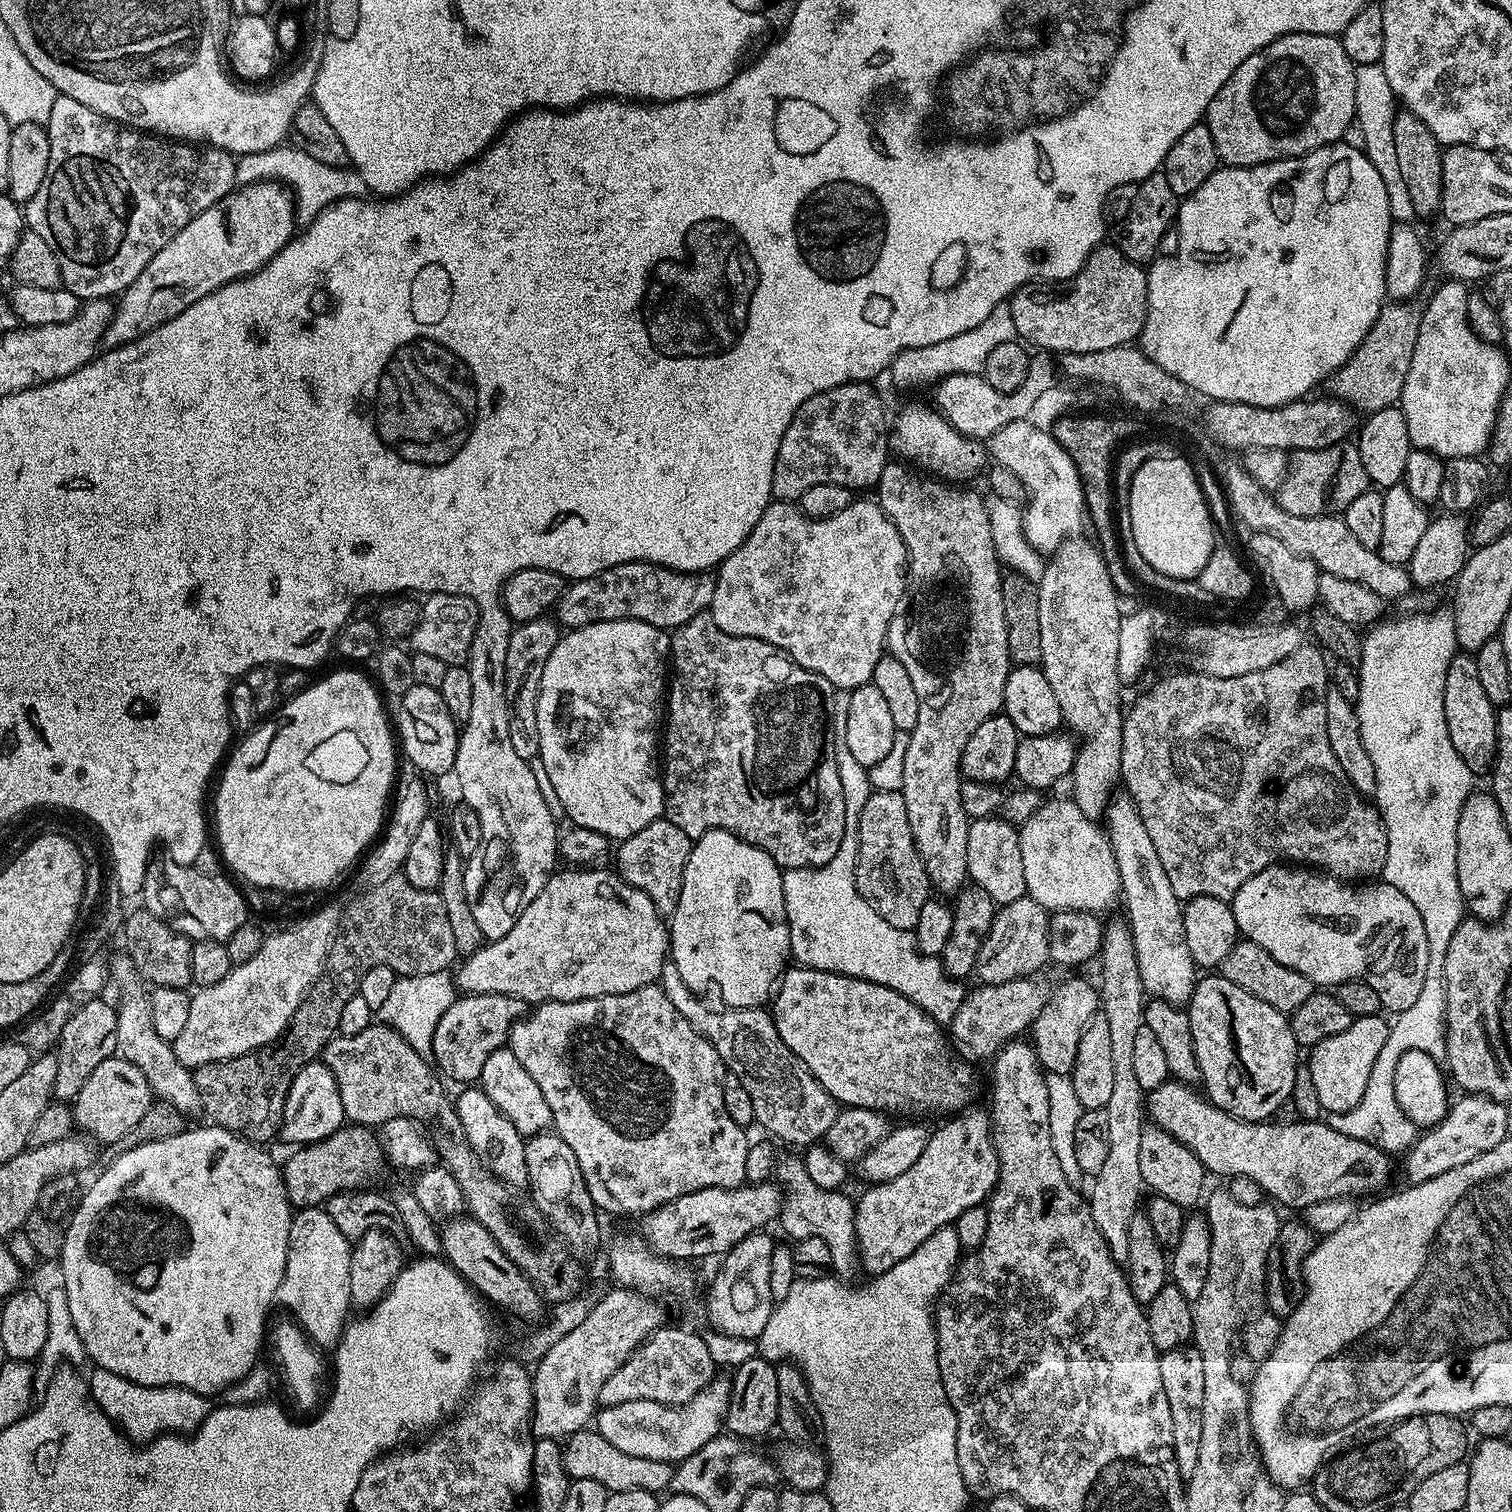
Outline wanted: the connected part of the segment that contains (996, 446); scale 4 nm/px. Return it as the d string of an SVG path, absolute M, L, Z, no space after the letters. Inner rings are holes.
M1028 420L1010 422L990 438L990 456L995 463L1006 466L1006 470L1014 470L1024 484L1025 493L1030 494L1030 499L1022 508L1023 524L1025 537L1037 552L1055 553L1061 544L1075 537L1072 535L1083 524L1085 527L1084 483L1080 481L1070 454L1062 450L1051 431L1044 429L1043 432Z

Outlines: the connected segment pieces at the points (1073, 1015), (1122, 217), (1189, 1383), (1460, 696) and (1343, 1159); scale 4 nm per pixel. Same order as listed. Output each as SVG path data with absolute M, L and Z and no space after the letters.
M1072 980L1060 989L1055 989L1048 1005L1037 1014L1030 1025L1031 1043L1036 1049L1036 1059L1040 1061L1045 1073L1067 1076L1072 1071L1078 1054L1078 1038L1082 1038L1082 1030L1086 1022L1100 1008L1100 993L1084 980Z
M1163 171L1150 174L1129 192L1132 193L1129 194L1124 209L1113 220L1111 217L1110 240L1118 250L1122 250L1122 254L1126 254L1126 258L1144 266L1161 251L1160 243L1173 227L1178 211L1178 197L1174 190L1170 190L1170 182L1166 182Z
M1194 1346L1161 1352L1160 1373L1166 1402L1170 1402L1174 1458L1181 1477L1187 1478L1194 1474L1194 1466L1198 1466L1198 1446L1202 1446L1202 1394L1206 1386L1202 1379L1202 1354Z
M1456 654L1448 663L1446 670L1446 686L1444 687L1444 713L1446 714L1446 730L1450 742L1454 742L1454 750L1458 750L1458 758L1466 762L1473 774L1487 773L1496 758L1496 714L1497 705L1486 698L1486 690L1482 690L1482 682L1478 682L1478 666L1472 654Z
M1165 1082L1151 1089L1146 1096L1146 1116L1159 1131L1167 1132L1178 1143L1189 1148L1202 1162L1209 1173L1223 1178L1245 1176L1254 1178L1262 1186L1265 1197L1271 1198L1277 1205L1307 1210L1314 1202L1330 1198L1351 1197L1351 1192L1364 1192L1367 1188L1380 1188L1388 1176L1389 1153L1373 1144L1350 1138L1345 1132L1334 1130L1320 1120L1300 1120L1294 1125L1284 1126L1275 1122L1258 1120L1239 1120L1237 1116L1223 1112L1209 1102L1199 1091L1179 1082Z

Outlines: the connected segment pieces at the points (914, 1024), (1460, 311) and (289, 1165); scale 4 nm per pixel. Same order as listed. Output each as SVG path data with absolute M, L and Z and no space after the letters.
M792 966L781 975L778 981L778 987L771 997L770 1005L771 1004L770 1015L780 1035L780 1041L808 1067L812 1077L815 1078L815 1080L836 1099L836 1103L841 1106L850 1108L874 1108L885 1114L908 1112L911 1108L937 1108L940 1112L948 1112L944 1114L956 1114L973 1103L972 1072L968 1069L971 1067L964 1062L956 1062L960 1063L956 1065L946 1064L944 1052L940 1049L941 1029L938 1027L936 1021L923 1012L910 998L898 994L898 990L890 990L881 984L875 984L869 980L859 980L853 976L839 976L836 972L823 972L817 968Z
M1444 282L1444 285L1433 294L1428 300L1428 305L1423 305L1422 315L1420 317L1420 329L1418 330L1418 338L1414 346L1414 354L1410 362L1410 370L1406 374L1406 382L1402 386L1402 394L1398 401L1398 407L1404 412L1406 418L1406 426L1408 427L1408 437L1413 448L1422 448L1430 450L1436 456L1441 458L1451 458L1453 456L1475 456L1479 457L1481 453L1488 447L1492 434L1492 428L1495 425L1496 412L1499 410L1500 402L1504 397L1504 393L1510 388L1508 383L1508 364L1509 357L1504 355L1503 347L1497 346L1495 343L1488 343L1472 329L1468 322L1467 306L1470 295L1469 289L1466 290L1465 285L1460 282Z
M342 1126L325 1140L300 1146L285 1164L282 1164L284 1188L288 1191L288 1202L297 1209L320 1206L334 1193L359 1189L382 1164L378 1140L372 1137L368 1126Z

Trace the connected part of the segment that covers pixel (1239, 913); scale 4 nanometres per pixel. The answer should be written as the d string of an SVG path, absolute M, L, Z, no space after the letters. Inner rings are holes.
M1273 866L1254 874L1254 878L1242 882L1242 886L1233 894L1230 903L1236 919L1236 927L1243 939L1253 940L1258 946L1262 946L1262 950L1266 950L1266 954L1282 962L1282 966L1298 970L1298 974L1312 981L1313 985L1335 986L1347 980L1364 980L1372 987L1374 994L1378 994L1380 1003L1385 1009L1389 1008L1392 1014L1399 1014L1405 1012L1410 1006L1414 1006L1418 993L1422 991L1422 982L1426 982L1426 966L1428 965L1426 926L1422 926L1422 918L1418 910L1414 910L1414 902L1410 902L1410 898L1406 898L1402 890L1394 890L1394 886L1383 882L1364 882L1357 886L1355 883L1337 880L1335 876L1321 874L1316 870L1305 870L1300 866Z

